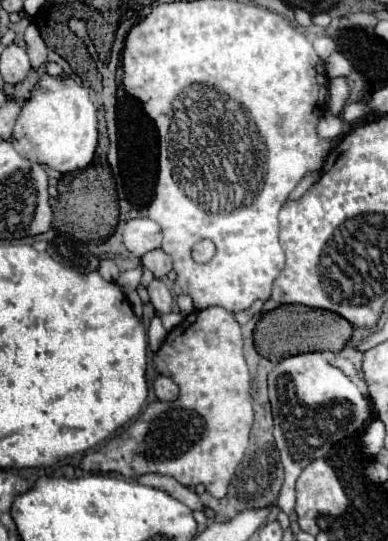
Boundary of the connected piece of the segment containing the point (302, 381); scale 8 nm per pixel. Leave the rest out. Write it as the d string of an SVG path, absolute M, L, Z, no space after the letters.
M321 352L297 354L281 360L269 374L269 400L275 420L275 444L285 468L285 484L277 498L277 508L287 516L295 508L295 480L301 470L327 452L339 440L359 432L371 416L369 398L337 366L331 366Z

